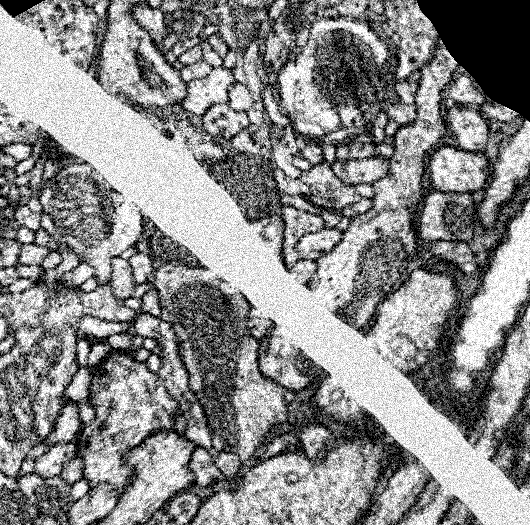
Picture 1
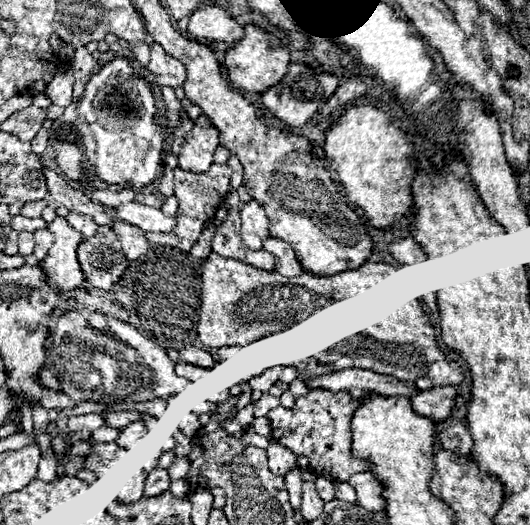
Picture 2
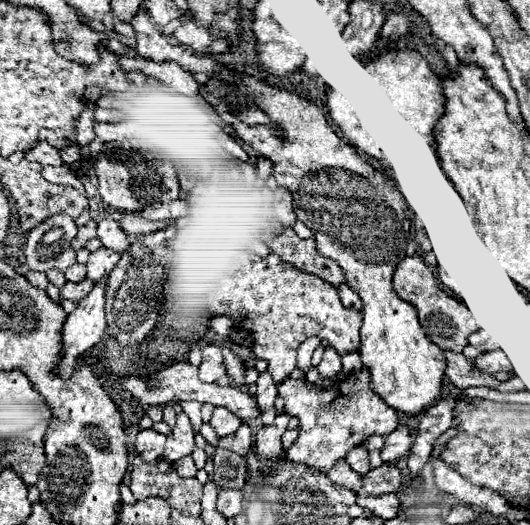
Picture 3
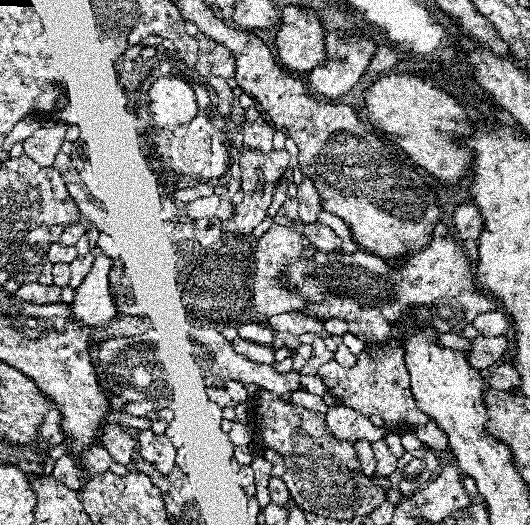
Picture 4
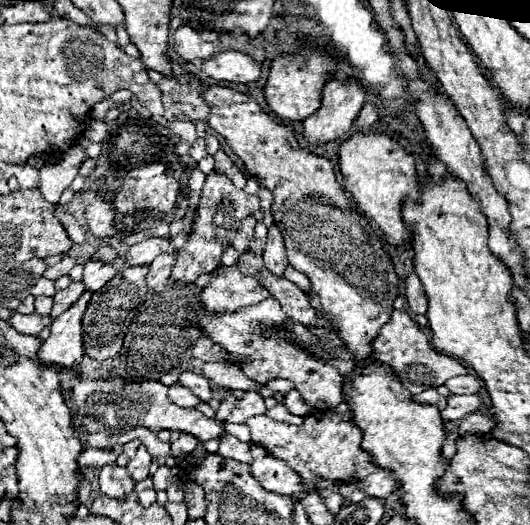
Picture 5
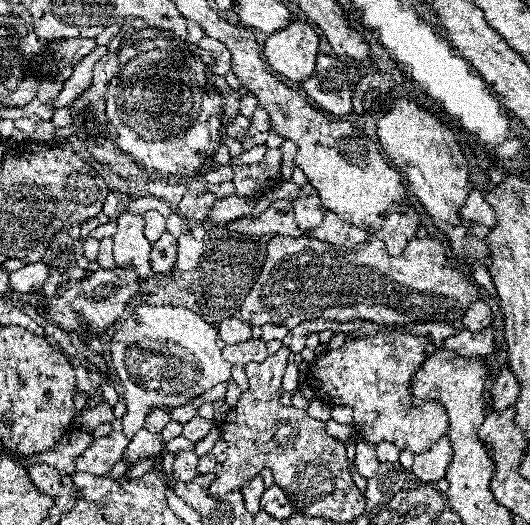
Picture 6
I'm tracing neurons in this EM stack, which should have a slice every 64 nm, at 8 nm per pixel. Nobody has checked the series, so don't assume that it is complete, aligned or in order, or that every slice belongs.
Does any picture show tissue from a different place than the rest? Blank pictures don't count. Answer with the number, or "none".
none

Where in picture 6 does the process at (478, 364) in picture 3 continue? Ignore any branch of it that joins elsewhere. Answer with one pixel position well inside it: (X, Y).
(468, 345)

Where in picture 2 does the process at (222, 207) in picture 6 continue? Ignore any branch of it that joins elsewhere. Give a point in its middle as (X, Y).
(147, 220)

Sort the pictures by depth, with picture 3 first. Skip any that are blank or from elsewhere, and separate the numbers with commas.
3, 5, 4, 2, 1, 6

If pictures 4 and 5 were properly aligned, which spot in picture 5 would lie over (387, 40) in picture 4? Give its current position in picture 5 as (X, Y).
(372, 102)

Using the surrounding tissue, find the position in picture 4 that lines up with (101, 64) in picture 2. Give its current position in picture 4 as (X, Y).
(145, 64)

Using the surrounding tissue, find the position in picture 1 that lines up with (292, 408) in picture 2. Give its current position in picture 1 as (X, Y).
(131, 370)

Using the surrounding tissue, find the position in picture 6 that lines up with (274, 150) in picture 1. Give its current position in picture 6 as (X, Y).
(203, 218)

